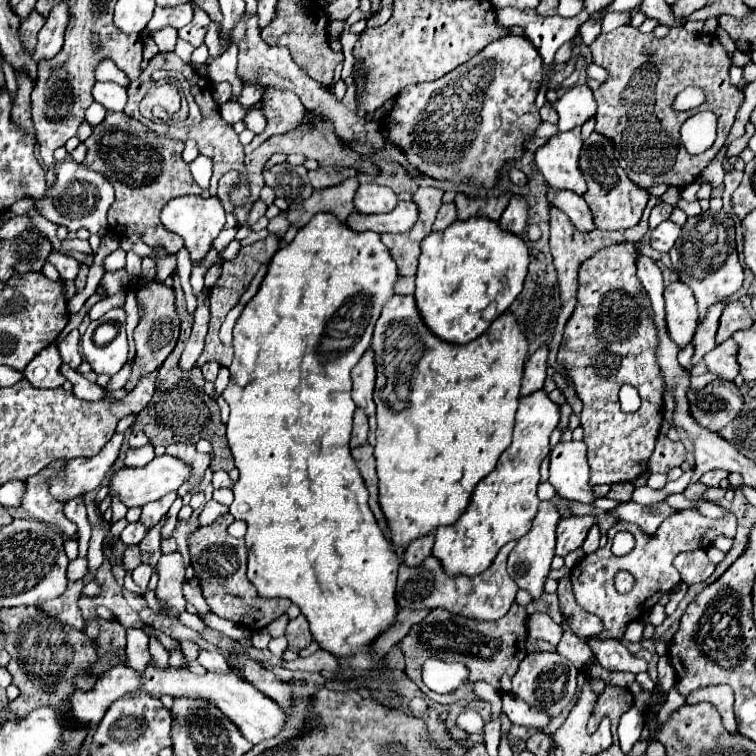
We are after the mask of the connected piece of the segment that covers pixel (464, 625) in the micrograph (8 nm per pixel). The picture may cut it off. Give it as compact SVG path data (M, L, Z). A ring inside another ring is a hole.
M513 604L509 608L509 612L495 622L487 622L487 620L477 622L471 618L451 614L447 610L433 610L425 620L421 620L419 624L415 624L411 628L411 632L401 640L399 646L401 646L405 660L407 660L405 674L431 700L449 706L457 700L481 700L473 692L473 682L479 682L479 680L489 682L499 694L509 694L511 692L511 678L513 678L519 662L527 656L525 642L527 642L527 612L525 612L525 606ZM427 658L437 658L443 662L463 662L469 668L467 684L463 684L457 692L453 692L449 696L441 696L441 694L435 694L435 692L423 688L421 664Z

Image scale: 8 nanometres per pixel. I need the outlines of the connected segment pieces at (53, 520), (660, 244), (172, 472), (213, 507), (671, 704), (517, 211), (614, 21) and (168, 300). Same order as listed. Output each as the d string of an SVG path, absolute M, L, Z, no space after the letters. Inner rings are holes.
M55 460L51 462L45 470L41 470L37 476L31 476L25 486L25 500L23 500L23 508L37 520L47 522L57 526L63 534L75 534L77 526L73 522L69 522L63 514L63 502L57 502L55 498L51 498L51 494L47 492L47 484L45 484L45 476L51 472L57 472L63 466L65 460Z
M667 220L649 232L649 246L659 252L669 252L669 248L675 244L677 238L679 238L679 224Z
M163 454L163 456L155 456L147 466L143 468L119 468L111 478L109 478L109 496L111 498L119 498L127 508L135 508L135 506L145 506L147 502L155 502L159 498L163 498L165 494L169 492L177 492L177 488L189 478L191 474L191 468L169 456L169 454Z
M209 500L209 502L205 504L201 516L199 516L199 524L201 524L201 526L207 526L207 524L211 524L217 516L221 516L221 514L225 514L225 512L229 512L229 506L223 506L223 504L215 502L215 500Z
M675 685L670 689L667 700L665 704L662 705L660 708L657 720L659 724L663 724L669 718L670 714L673 713L677 708L684 705L686 701L686 697L682 696L677 689L675 688Z
M513 196L509 206L505 208L503 216L499 218L499 226L515 236L523 236L525 234L525 226L527 226L527 202L521 196Z
M609 12L603 18L603 32L611 32L619 26L625 26L631 22L631 12Z
M137 280L131 286L127 286L135 292L139 306L143 308L143 316L139 318L139 324L133 332L135 344L137 344L137 356L133 360L133 368L131 368L131 378L125 384L125 390L131 392L135 388L135 384L139 382L141 376L147 376L149 372L157 370L161 366L161 362L173 352L177 338L179 338L179 316L175 310L175 296L173 296L173 288L167 288L165 284L157 282L157 280Z

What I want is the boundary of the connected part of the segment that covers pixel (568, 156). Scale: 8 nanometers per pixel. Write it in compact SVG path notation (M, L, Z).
M577 126L575 130L549 138L549 142L535 152L537 168L551 188L571 190L579 196L587 192L587 182L579 172L581 144L581 128Z

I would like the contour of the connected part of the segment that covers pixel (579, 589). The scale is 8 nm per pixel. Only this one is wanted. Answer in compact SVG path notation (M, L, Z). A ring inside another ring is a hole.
M695 508L681 510L681 512L665 518L653 536L647 536L639 526L635 526L631 522L623 522L623 520L615 522L607 532L607 544L603 548L599 548L597 552L587 554L571 570L573 592L575 592L577 604L583 610L599 616L605 626L605 630L601 634L597 634L595 638L621 640L629 622L641 620L643 614L649 612L663 594L669 594L681 582L681 576L679 576L677 568L673 566L673 560L677 554L681 554L685 550L695 550L695 548L709 548L711 542L715 540L715 536L719 536L719 534L735 538L735 528L737 528L737 522L735 522L733 512L729 512L729 516L725 516L721 520L713 520L713 518L701 516ZM619 530L627 530L635 536L635 548L627 556L621 556L621 558L617 558L611 552L611 540ZM619 570L625 570L625 572L633 574L633 578L635 578L635 584L627 594L619 594L615 590L613 578Z

